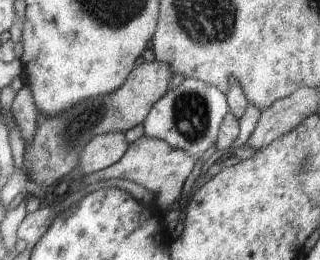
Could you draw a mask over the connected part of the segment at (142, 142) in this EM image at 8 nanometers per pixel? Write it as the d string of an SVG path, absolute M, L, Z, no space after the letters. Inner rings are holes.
M139 137L128 146L127 152L114 164L106 169L87 174L83 177L83 183L92 184L105 179L126 179L141 185L154 195L153 204L161 211L173 210L178 207L182 188L193 171L196 158L189 155L183 149L171 147L161 139L151 137Z

